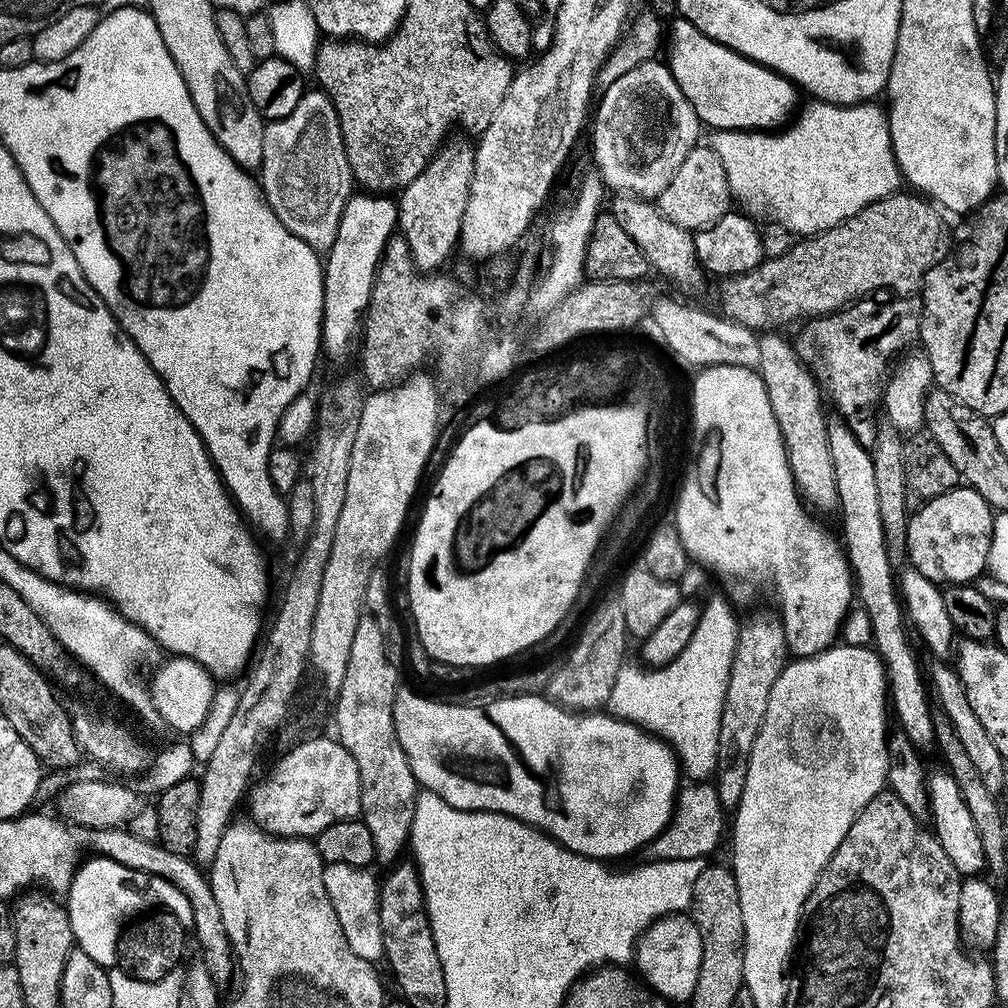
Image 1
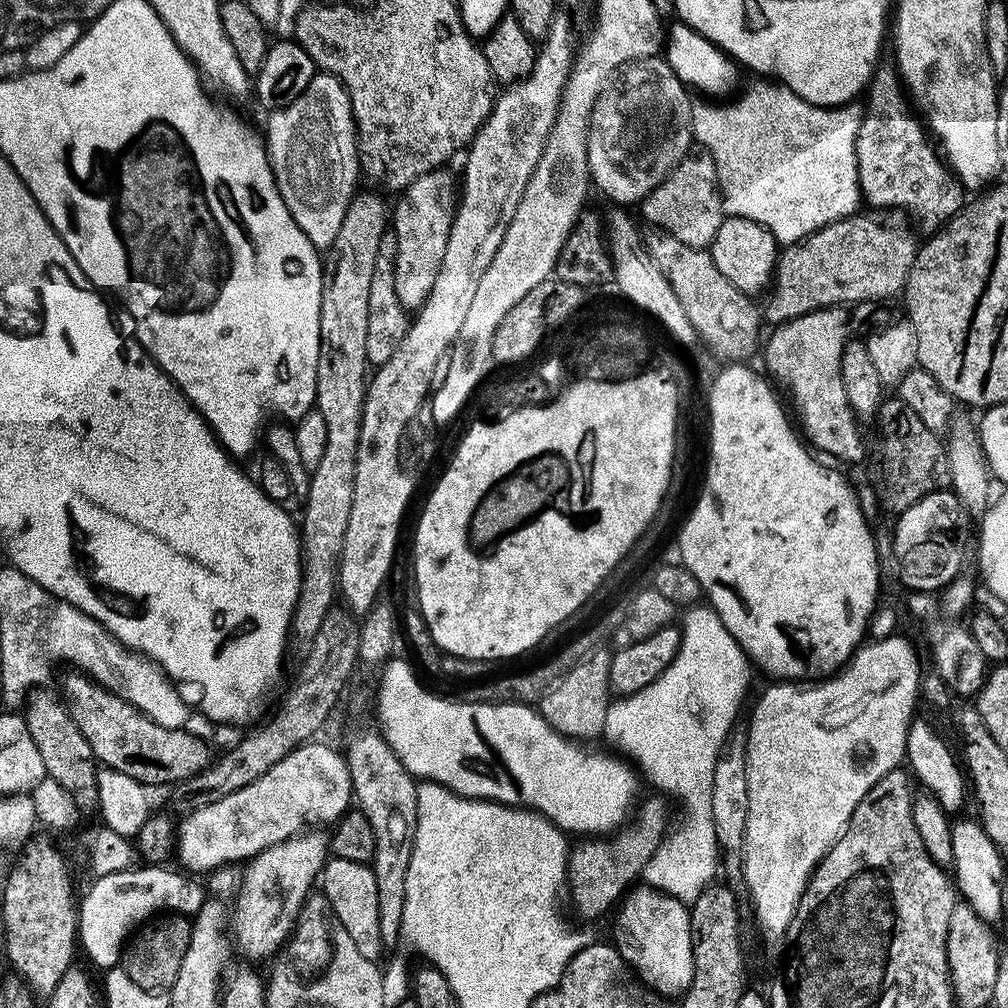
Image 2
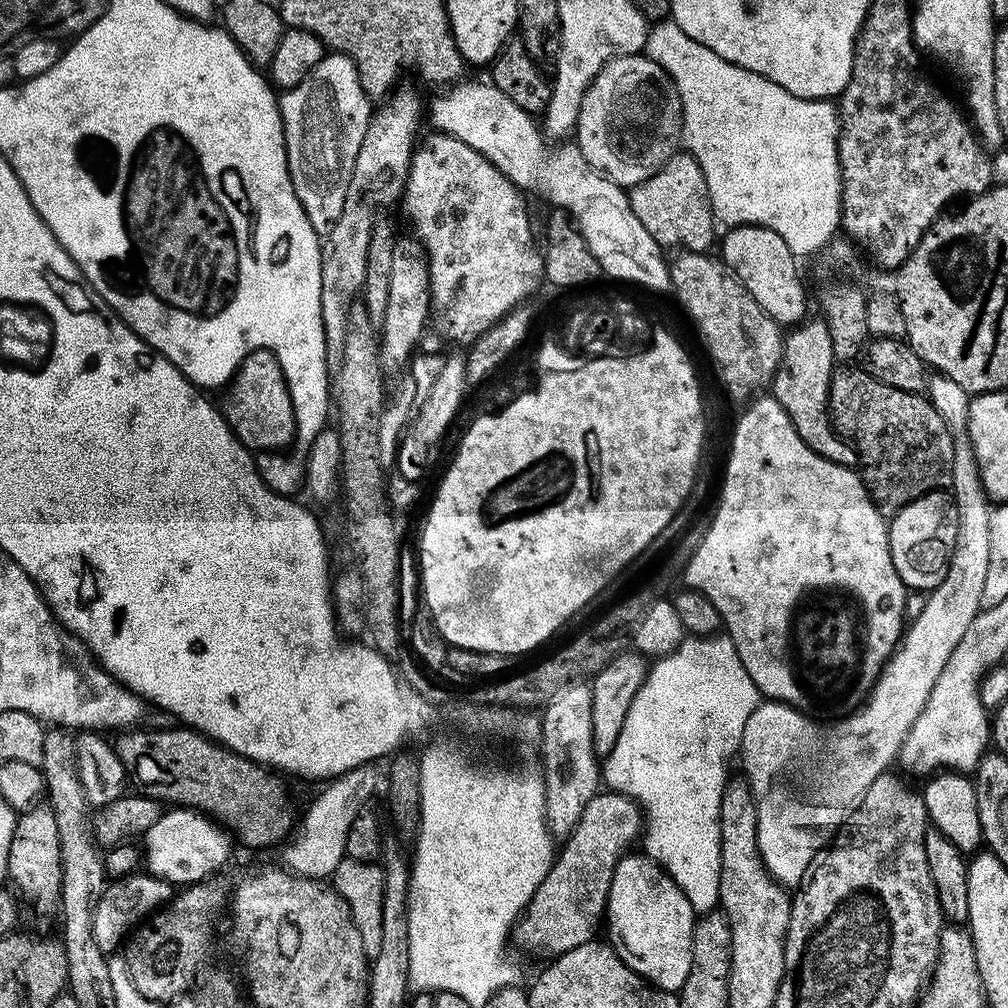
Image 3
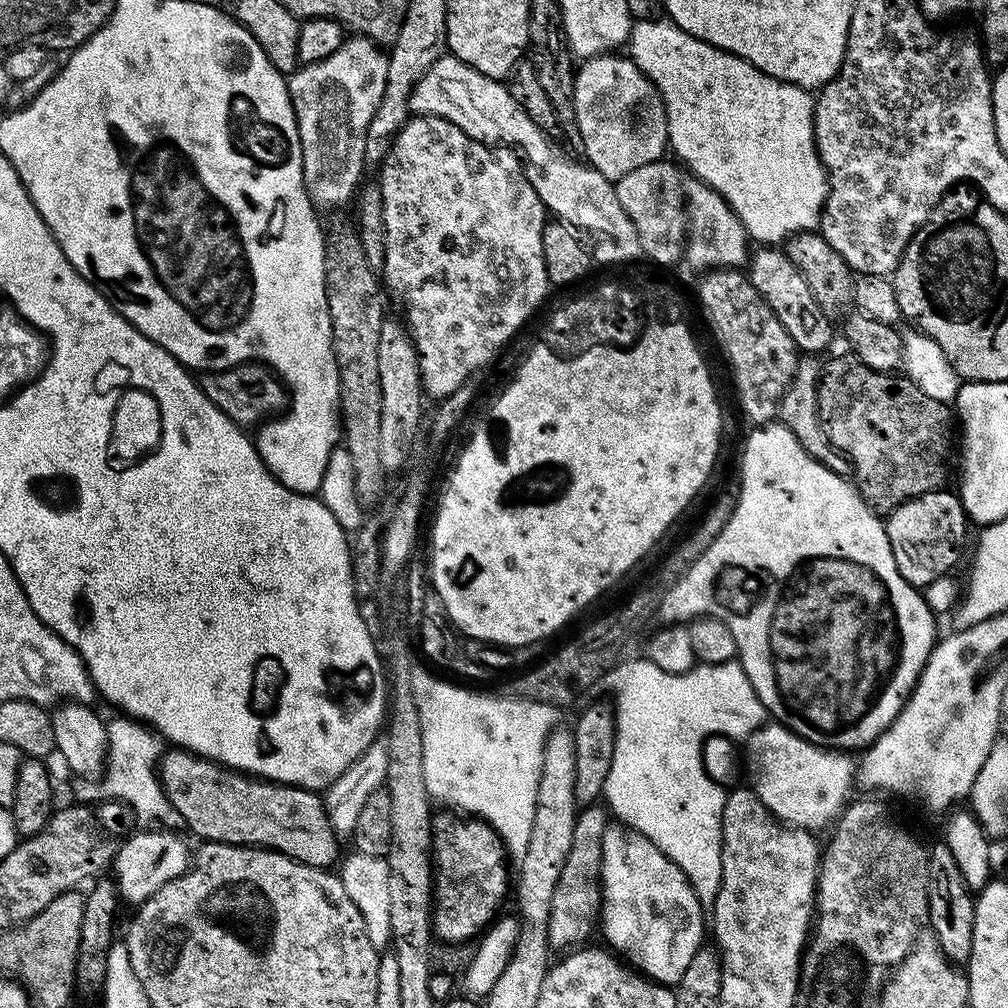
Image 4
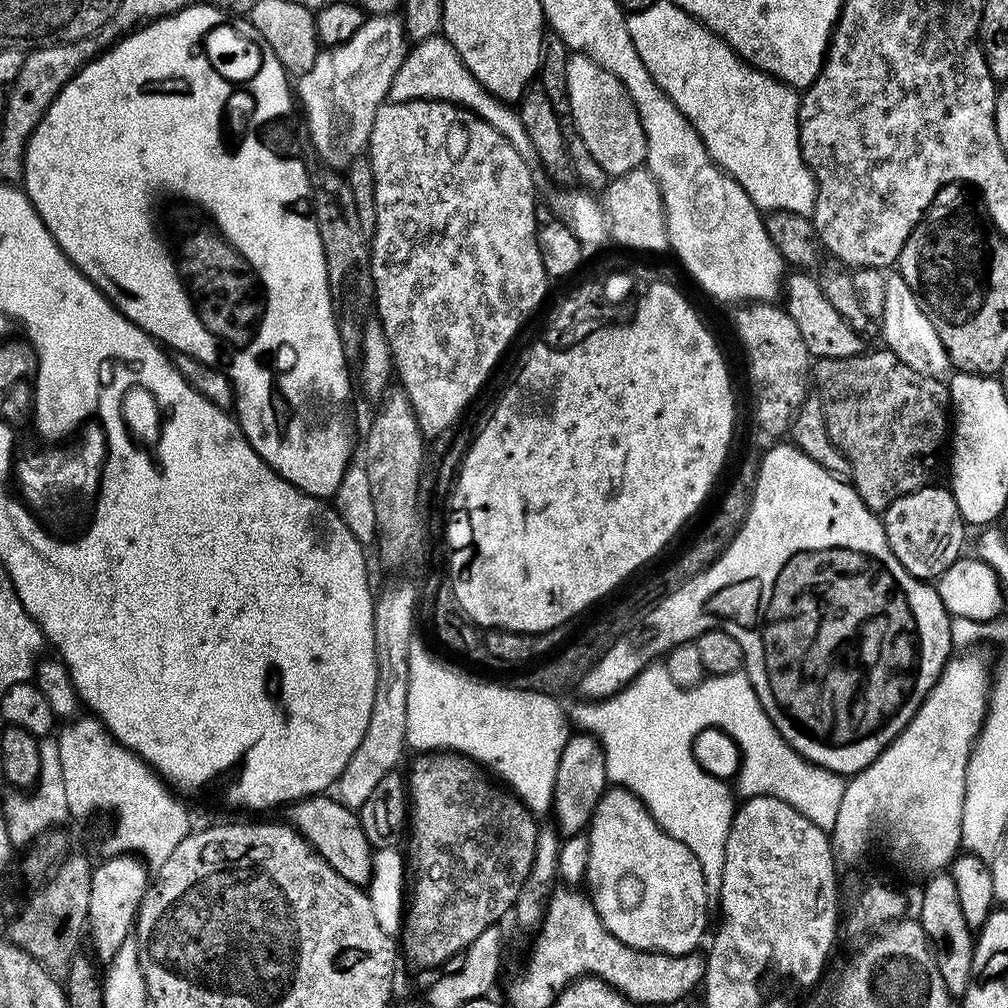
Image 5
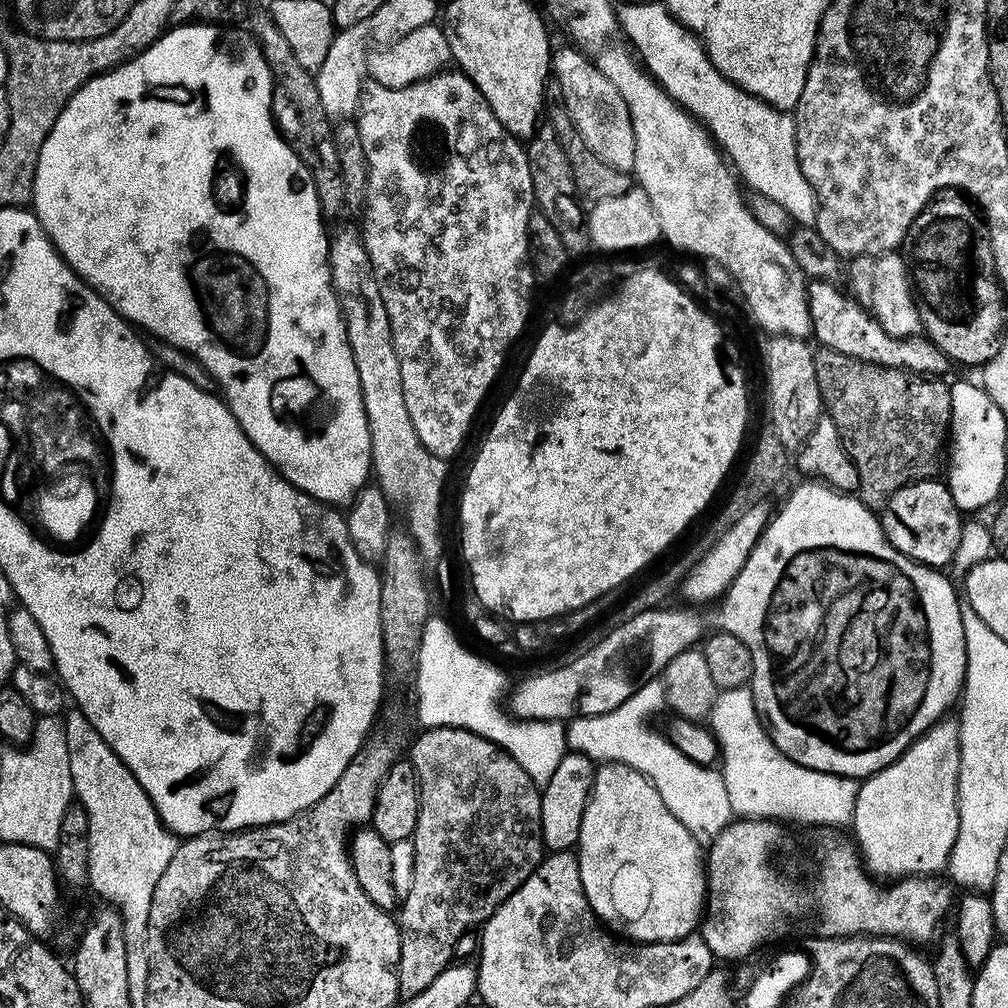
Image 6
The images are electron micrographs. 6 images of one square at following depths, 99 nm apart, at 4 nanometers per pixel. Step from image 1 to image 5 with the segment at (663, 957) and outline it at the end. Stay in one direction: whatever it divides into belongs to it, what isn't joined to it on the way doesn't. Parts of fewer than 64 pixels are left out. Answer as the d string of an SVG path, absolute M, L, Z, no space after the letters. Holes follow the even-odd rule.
M615 786L609 787L605 791L604 797L598 802L598 806L592 815L592 822L586 829L586 835L588 838L586 885L588 884L589 888L587 888L587 891L590 893L592 905L596 907L596 913L602 918L606 930L610 930L610 934L614 934L614 938L626 942L626 946L637 948L638 950L664 952L667 956L681 956L687 952L697 951L701 947L699 945L700 939L703 938L704 931L708 928L708 903L710 903L708 887L704 884L702 866L698 866L698 858L694 858L694 854L690 854L690 850L686 850L686 846L682 846L682 842L670 838L670 834L666 834L656 825L650 813L648 813L648 809L644 807L644 804L633 792L628 792L624 788Z

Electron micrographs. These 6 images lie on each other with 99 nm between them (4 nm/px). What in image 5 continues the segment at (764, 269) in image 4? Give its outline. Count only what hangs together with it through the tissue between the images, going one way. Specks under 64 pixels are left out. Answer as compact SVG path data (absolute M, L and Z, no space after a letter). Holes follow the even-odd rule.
M804 270L793 271L787 277L782 304L790 314L790 318L794 318L795 324L798 325L798 331L802 334L802 342L806 342L809 357L850 358L859 356L865 351L865 337L854 331L846 322L846 318L842 318L842 314L838 314L838 310L830 306L826 294L822 294L819 279L815 275Z

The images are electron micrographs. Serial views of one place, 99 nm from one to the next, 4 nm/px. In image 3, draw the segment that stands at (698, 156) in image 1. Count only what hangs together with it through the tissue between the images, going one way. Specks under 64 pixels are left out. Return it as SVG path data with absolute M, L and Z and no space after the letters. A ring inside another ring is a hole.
M678 150L668 159L666 166L658 170L658 174L633 186L628 192L628 201L638 222L646 226L650 238L654 238L661 249L676 248L686 252L708 252L711 249L714 217L710 194L702 166L698 166L689 152Z

